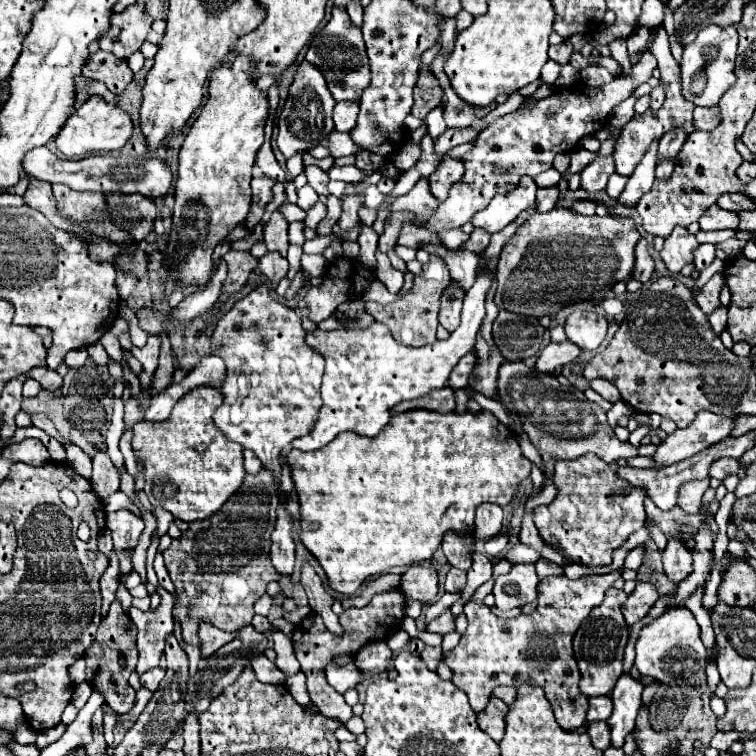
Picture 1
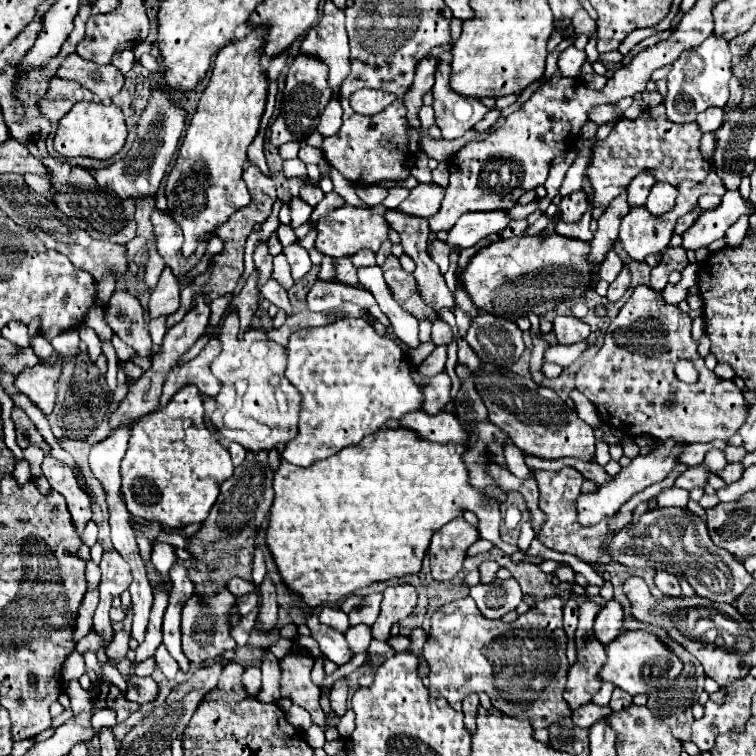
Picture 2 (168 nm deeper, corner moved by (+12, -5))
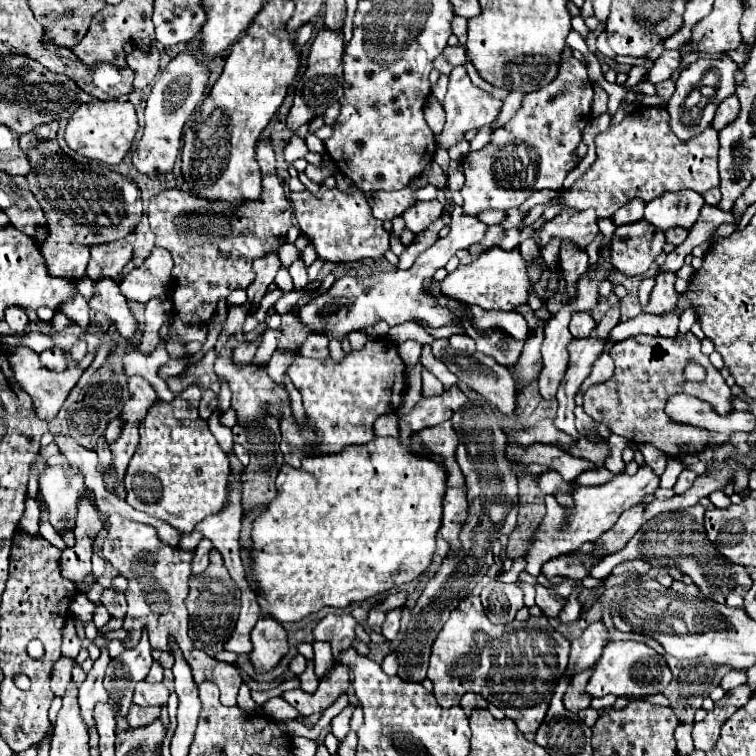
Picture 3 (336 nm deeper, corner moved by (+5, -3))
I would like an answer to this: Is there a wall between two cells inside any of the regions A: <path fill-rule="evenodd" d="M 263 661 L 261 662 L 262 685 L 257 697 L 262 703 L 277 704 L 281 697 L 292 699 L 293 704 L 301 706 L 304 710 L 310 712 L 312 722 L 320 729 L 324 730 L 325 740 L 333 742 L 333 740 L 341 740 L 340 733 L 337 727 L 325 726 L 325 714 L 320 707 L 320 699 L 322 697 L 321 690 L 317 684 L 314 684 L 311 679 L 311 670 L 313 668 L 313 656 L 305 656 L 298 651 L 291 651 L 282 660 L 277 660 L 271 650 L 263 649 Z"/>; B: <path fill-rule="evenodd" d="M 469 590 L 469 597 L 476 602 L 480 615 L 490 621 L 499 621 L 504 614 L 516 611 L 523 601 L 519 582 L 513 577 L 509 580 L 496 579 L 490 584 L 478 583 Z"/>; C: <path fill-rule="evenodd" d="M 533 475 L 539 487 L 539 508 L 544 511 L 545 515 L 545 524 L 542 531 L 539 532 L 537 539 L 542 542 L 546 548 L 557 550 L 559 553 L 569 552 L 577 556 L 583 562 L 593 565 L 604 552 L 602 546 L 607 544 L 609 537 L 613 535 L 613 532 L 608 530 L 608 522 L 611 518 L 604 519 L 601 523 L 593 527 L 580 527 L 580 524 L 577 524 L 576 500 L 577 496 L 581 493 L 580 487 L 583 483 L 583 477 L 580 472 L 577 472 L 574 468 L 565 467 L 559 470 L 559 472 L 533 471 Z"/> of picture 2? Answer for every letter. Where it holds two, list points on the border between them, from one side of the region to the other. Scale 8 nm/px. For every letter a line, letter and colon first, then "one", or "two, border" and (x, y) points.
A: two, border (279, 661), (280, 676), (278, 688), (281, 696)
B: one
C: one

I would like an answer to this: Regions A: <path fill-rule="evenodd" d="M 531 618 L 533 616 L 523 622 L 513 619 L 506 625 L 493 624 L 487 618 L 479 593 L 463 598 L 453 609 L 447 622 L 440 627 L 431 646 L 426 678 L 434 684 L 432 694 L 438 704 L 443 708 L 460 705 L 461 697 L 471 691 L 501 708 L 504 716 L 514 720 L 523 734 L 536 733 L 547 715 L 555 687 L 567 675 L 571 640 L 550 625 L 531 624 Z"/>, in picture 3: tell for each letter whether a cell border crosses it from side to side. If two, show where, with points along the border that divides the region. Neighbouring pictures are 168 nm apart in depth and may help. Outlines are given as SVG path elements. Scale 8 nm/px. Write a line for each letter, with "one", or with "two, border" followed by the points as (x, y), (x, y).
A: one

